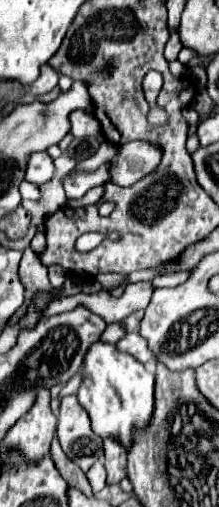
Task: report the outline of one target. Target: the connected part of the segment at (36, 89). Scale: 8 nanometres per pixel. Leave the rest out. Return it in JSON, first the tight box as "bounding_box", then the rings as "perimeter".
{"bounding_box":[31,64,59,96],"perimeter":[[[43,64],[43,70],[41,70],[39,78],[33,82],[31,94],[41,96],[41,94],[45,94],[45,92],[51,92],[51,90],[57,86],[57,80],[59,80],[59,74],[57,74],[55,70],[51,70],[49,64]]]}

